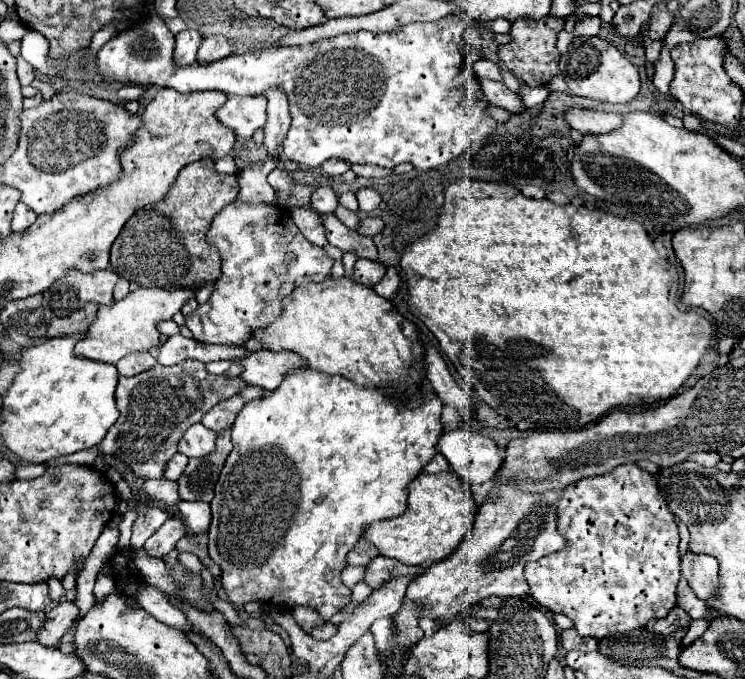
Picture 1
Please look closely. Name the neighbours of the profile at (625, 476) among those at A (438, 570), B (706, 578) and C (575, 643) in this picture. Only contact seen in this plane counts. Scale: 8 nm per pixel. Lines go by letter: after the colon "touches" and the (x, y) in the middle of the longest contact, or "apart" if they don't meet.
A: touches (551, 552)
B: touches (680, 565)
C: touches (584, 635)

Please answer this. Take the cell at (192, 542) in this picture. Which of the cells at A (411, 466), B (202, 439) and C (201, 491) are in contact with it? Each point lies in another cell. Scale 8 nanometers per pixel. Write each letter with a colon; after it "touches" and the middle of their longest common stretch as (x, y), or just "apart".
A: touches (211, 558)
B: apart
C: apart

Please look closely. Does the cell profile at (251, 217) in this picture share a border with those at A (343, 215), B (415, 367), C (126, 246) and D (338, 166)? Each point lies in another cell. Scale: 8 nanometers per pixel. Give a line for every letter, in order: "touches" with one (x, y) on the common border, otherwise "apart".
A: apart
B: touches (285, 298)
C: touches (212, 243)
D: apart

